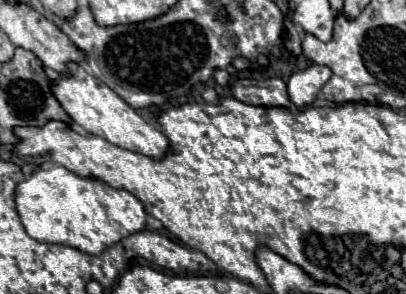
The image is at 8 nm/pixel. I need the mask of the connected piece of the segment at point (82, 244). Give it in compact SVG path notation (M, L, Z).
M51 164L37 168L17 184L17 212L33 240L67 244L87 254L99 254L121 238L145 228L145 206L127 190L115 190L95 178L79 178L67 168Z

